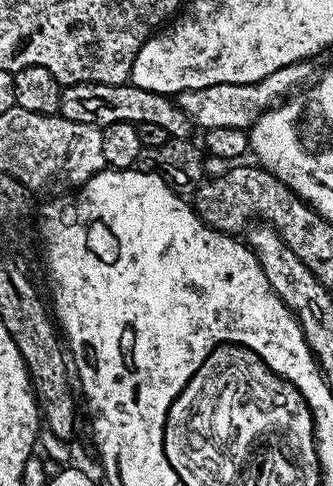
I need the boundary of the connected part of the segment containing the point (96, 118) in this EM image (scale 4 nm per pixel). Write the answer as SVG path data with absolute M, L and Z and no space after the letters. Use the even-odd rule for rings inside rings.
M82 82L61 87L59 115L65 116L70 122L82 122L86 126L94 126L101 130L114 122L130 122L134 125L151 122L158 126L166 126L168 135L173 140L192 140L194 136L192 119L175 104L173 97L142 90L142 86L134 86L130 82Z

